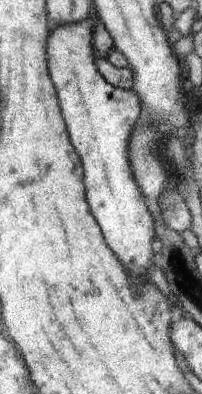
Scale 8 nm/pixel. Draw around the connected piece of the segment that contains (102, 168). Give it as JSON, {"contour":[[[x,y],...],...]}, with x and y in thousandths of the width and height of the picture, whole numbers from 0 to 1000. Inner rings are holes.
{"contour":[[[436,43],[396,56],[366,56],[366,61],[297,61],[277,71],[248,69],[238,102],[228,102],[238,185],[277,234],[287,234],[292,269],[347,358],[416,416],[416,472],[436,487],[436,518],[455,528],[455,543],[525,604],[525,619],[554,629],[554,640],[574,640],[594,665],[653,695],[653,706],[673,716],[693,716],[703,701],[713,701],[713,711],[738,711],[733,685],[752,680],[752,670],[767,670],[767,645],[752,637],[752,609],[767,609],[762,556],[733,538],[723,508],[653,447],[644,391],[634,391],[653,325],[693,299],[703,274],[693,274],[693,249],[663,228],[574,223],[574,218],[535,213],[485,183],[475,162],[465,162],[480,140],[455,119],[455,76],[455,51]]]}

